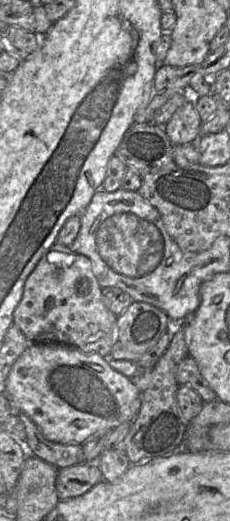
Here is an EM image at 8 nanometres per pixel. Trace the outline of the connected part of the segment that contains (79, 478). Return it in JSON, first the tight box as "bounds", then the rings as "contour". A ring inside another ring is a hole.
{"bounds":[55,463,102,500],"contour":[[[82,463],[58,469],[55,486],[59,499],[67,500],[83,495],[102,480],[96,463]]]}

